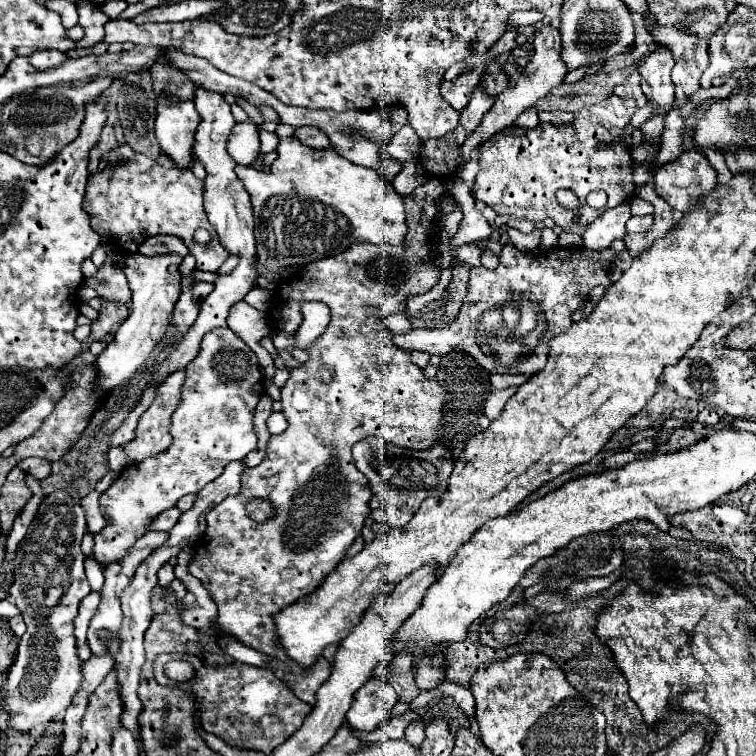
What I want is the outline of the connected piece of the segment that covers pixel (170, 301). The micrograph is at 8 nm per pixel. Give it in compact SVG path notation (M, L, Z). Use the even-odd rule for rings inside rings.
M139 252L125 255L125 265L127 265L125 275L133 293L131 307L129 307L131 313L113 335L113 341L107 343L103 353L95 359L97 409L101 409L107 403L107 399L113 395L117 387L123 387L125 383L129 383L129 379L137 373L137 369L149 359L149 355L165 339L167 327L171 323L173 307L181 295L181 275L177 271L181 259L183 257L173 253L155 255L155 257L143 257Z

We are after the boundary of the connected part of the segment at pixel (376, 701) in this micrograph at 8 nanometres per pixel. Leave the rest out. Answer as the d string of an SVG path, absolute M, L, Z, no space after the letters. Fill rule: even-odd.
M369 679L355 693L355 701L347 711L347 723L357 731L371 733L389 719L395 703L397 693L393 693L393 687L387 681Z

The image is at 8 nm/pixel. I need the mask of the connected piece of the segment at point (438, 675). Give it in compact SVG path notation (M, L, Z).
M421 657L417 663L417 675L415 675L419 689L433 689L441 679L443 679L443 667L435 665L433 659L429 657Z

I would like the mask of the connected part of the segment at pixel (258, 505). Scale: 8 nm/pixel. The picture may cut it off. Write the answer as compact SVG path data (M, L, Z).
M253 499L247 503L247 509L249 509L251 517L257 521L265 521L273 513L272 503L267 499Z

